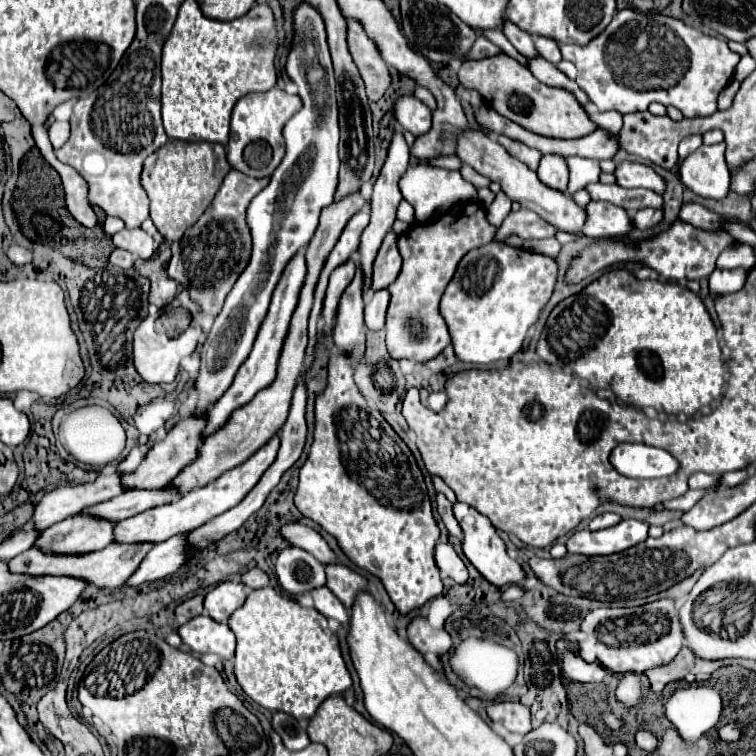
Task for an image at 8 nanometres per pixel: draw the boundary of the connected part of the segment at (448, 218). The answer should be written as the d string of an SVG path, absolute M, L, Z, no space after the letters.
M464 202L452 206L436 220L414 224L408 232L398 236L400 256L404 260L402 272L390 290L390 306L386 314L386 346L392 358L410 358L428 362L450 344L450 332L440 316L440 298L452 280L458 262L472 248L484 246L496 238L498 228L486 218L484 206L478 202Z

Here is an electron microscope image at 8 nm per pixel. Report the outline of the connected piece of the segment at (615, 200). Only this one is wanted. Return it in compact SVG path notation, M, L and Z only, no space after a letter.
M596 182L596 184L588 184L586 190L590 192L592 200L604 200L604 202L610 202L614 206L620 206L630 216L634 216L642 208L648 208L648 206L662 208L662 204L664 204L664 200L662 200L660 194L644 190L644 188L628 190L628 188L620 188L618 184L608 186L608 184Z

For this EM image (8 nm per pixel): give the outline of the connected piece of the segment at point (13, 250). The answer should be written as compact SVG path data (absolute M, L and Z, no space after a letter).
M10 246L8 250L8 258L16 264L16 266L24 266L28 262L32 262L32 252L28 248L22 248L22 246Z

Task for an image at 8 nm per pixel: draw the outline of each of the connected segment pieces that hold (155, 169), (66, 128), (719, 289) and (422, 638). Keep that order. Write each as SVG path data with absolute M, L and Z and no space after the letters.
M168 140L154 156L146 158L142 170L142 186L150 198L150 218L166 240L180 240L212 202L232 166L226 160L224 146L212 142Z
M55 121L48 128L50 142L55 150L62 147L70 136L70 124L67 121Z
M734 268L734 270L714 270L708 282L708 290L712 300L716 296L722 296L724 292L736 292L744 286L744 270Z
M414 618L408 626L408 640L420 652L434 652L436 656L444 656L452 648L452 638L446 630L434 630L426 618Z

